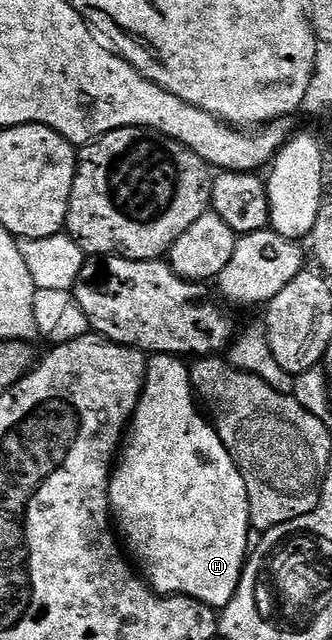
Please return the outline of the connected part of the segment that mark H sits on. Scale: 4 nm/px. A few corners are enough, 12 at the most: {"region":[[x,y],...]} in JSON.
{"region":[[181,357],[146,363],[110,512],[155,594],[221,608],[248,488]]}

